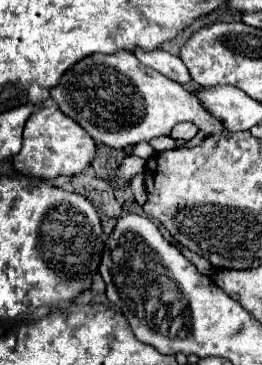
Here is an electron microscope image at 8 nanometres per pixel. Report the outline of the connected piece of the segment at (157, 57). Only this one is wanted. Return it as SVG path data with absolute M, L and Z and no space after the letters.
M160 47L156 51L148 51L148 53L134 49L134 55L140 59L140 63L160 71L168 79L172 79L176 83L190 83L190 73L188 73L186 65L182 63L182 59L176 55L160 49Z

